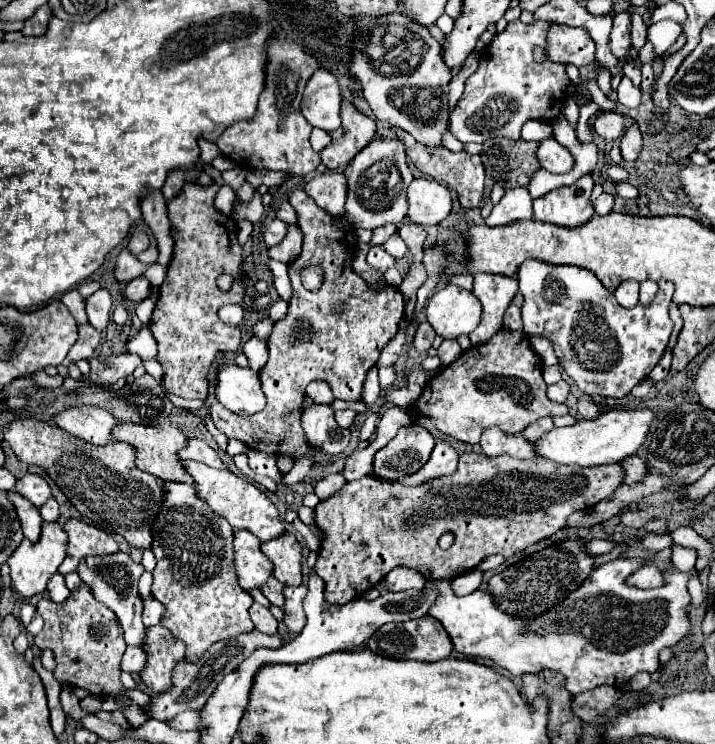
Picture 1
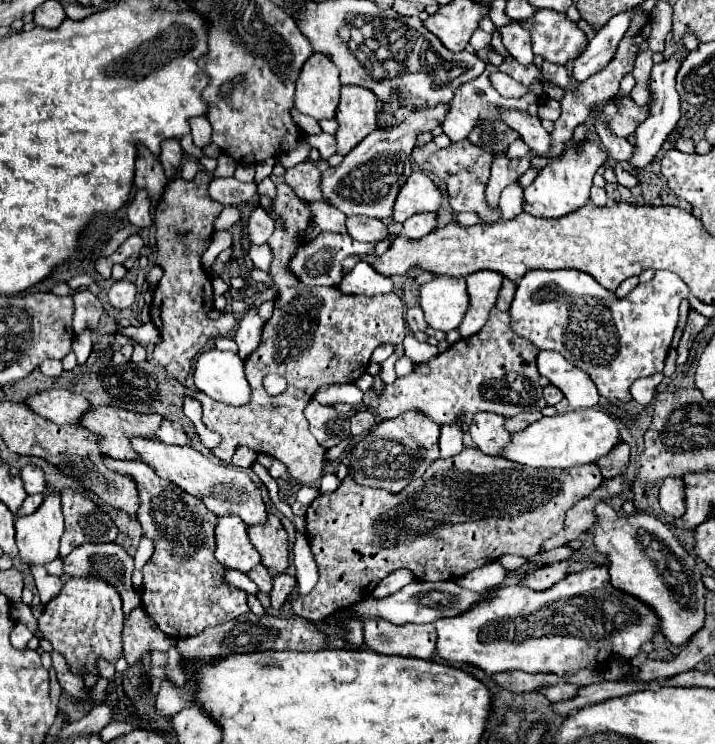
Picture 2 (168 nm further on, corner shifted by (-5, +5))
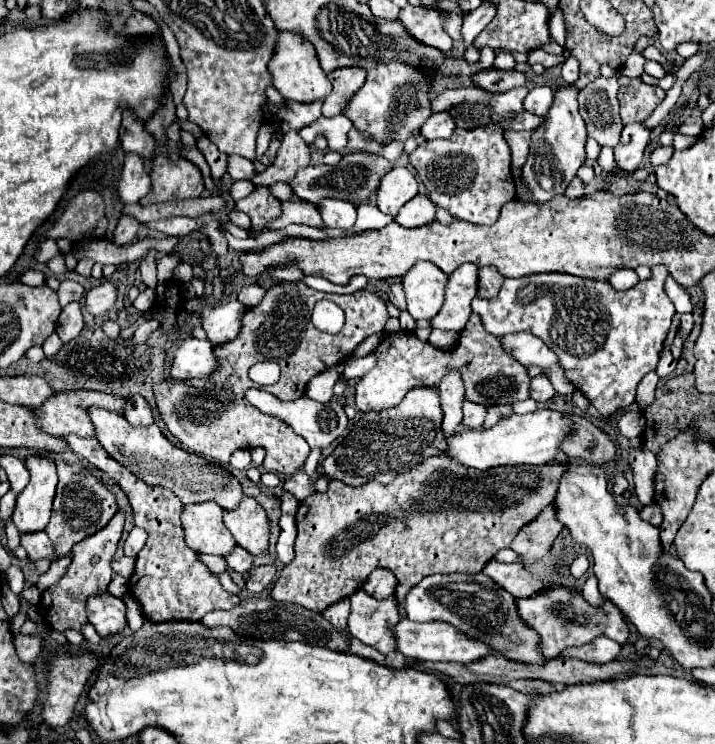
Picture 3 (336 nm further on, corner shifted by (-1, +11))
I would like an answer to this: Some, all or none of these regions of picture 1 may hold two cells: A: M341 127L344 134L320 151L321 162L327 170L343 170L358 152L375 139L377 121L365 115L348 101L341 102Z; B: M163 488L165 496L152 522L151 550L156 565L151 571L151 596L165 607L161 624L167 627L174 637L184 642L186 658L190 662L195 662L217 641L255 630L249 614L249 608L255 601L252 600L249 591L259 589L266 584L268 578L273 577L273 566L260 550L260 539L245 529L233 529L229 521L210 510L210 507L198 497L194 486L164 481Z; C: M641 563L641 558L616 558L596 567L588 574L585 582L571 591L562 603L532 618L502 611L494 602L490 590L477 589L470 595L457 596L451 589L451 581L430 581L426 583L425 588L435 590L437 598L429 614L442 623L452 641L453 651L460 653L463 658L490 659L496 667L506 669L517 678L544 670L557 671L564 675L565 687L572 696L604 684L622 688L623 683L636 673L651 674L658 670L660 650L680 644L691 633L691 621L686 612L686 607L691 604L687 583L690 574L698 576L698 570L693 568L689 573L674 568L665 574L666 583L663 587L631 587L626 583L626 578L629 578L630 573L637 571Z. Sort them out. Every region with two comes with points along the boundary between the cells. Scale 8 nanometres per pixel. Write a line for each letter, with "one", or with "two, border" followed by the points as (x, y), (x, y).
A: one
B: two, border (233, 529), (233, 568), (239, 586), (248, 592)
C: one

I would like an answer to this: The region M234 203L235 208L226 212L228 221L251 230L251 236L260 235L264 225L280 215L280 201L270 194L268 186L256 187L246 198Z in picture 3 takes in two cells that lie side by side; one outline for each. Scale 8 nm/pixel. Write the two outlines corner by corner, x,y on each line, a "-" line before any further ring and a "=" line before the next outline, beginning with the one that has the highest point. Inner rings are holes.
268,186
256,187
246,198
234,203
237,210
251,219
251,236
260,235
264,225
280,215
280,201
270,194
=
233,208
228,209
226,215
229,218
228,221
232,224
236,224
245,230
251,230
251,219
248,219
247,214
237,210
237,208

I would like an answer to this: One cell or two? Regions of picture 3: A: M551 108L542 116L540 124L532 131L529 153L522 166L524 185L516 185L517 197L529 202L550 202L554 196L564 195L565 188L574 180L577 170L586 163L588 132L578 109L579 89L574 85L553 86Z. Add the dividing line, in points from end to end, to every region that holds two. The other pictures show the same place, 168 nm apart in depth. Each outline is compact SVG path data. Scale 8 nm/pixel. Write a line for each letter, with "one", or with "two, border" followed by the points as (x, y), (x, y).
A: one

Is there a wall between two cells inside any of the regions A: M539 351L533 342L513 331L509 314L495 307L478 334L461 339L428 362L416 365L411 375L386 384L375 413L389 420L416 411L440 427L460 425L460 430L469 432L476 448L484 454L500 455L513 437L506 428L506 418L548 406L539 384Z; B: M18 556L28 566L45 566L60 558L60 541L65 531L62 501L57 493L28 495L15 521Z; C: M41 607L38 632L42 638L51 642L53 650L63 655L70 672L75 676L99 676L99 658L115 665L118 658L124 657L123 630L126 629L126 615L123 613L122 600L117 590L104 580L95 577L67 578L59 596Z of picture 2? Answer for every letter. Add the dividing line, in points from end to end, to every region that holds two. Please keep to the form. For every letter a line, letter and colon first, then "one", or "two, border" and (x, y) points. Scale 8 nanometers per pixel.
A: two, border (505, 419), (498, 413), (490, 411), (480, 412), (470, 423), (469, 432)
B: two, border (46, 493), (42, 504), (34, 512), (17, 516)
C: one

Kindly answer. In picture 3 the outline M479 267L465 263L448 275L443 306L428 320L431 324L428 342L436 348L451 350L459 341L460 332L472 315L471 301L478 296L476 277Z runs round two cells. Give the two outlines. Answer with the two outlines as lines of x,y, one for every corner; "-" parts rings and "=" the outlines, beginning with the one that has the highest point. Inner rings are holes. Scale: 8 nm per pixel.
465,263
448,275
443,306
428,320
431,329
461,332
465,328
472,315
471,301
478,296
476,277
479,267
=
431,329
428,342
440,350
447,351
456,346
459,336
460,332

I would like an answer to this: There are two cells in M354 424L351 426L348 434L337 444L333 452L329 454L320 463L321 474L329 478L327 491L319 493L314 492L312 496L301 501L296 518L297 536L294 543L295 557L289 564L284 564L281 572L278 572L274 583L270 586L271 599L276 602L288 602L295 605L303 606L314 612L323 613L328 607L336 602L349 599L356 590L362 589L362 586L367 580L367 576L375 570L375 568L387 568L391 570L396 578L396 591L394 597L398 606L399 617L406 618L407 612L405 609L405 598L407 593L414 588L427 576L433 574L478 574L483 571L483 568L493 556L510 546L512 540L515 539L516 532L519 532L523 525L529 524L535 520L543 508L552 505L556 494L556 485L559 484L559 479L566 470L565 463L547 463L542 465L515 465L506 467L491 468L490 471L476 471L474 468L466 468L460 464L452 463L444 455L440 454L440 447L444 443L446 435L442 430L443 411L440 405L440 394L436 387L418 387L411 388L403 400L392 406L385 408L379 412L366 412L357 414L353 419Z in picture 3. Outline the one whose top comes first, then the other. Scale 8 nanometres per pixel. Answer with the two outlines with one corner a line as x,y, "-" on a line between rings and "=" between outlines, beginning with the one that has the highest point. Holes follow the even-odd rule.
436,387
411,388
392,408
360,413
353,421
345,438
320,463
322,476
350,486
363,485
371,480
391,482
396,476
410,472
426,458
440,453
446,437
442,430
443,411
=
438,453
388,483
371,480
363,485
350,486
339,480
330,480
327,491
314,492
300,502
301,506
294,515
297,528
295,557
277,573
270,586
270,597
279,603
293,603
323,613
332,604
349,599
356,590
362,589
367,576
375,568
387,568
396,578
394,597
399,617
404,619
407,616
407,593
423,578
433,574
478,574
493,556
510,546
523,525
535,520
543,508
552,505
556,485
564,470
565,463
547,463
476,471
452,463

